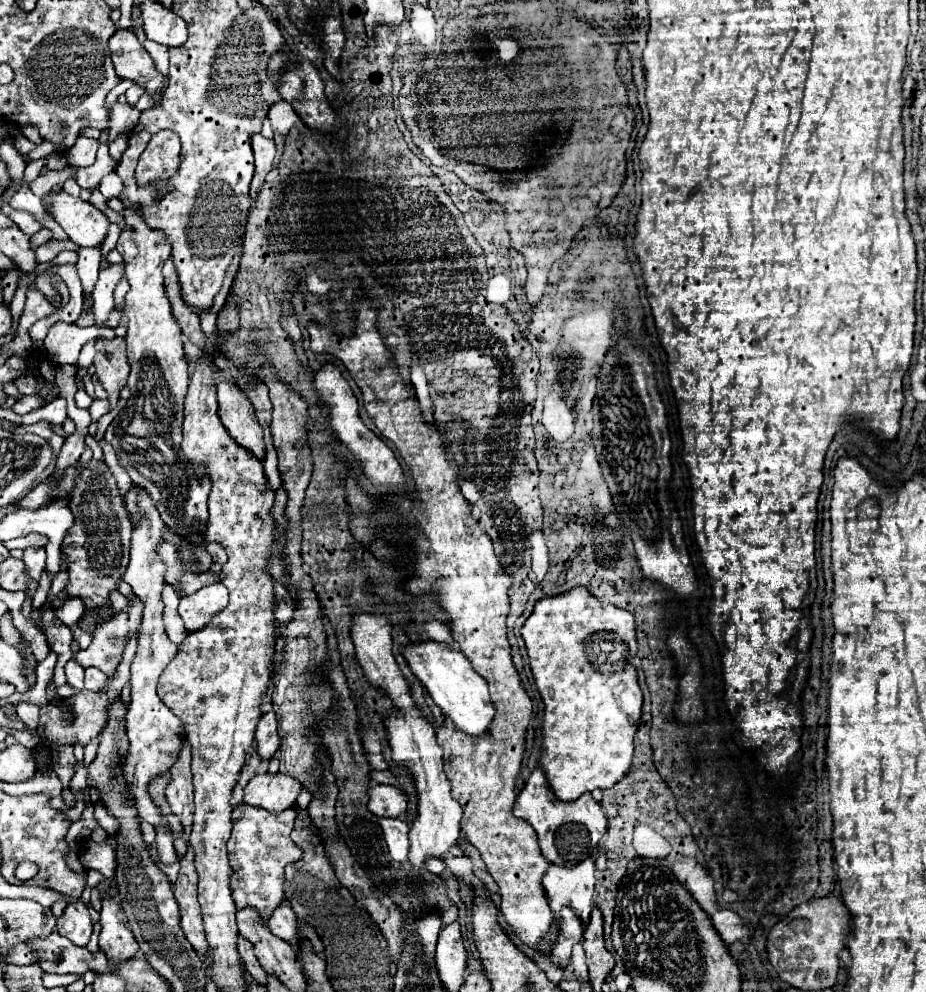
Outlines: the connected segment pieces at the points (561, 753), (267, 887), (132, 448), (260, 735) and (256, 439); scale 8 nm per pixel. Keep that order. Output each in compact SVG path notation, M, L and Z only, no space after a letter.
M576 586L568 592L536 600L534 612L522 626L522 638L536 686L544 700L544 750L540 766L548 778L548 786L560 800L576 800L584 792L614 786L632 766L632 740L642 714L642 690L632 664L638 652L634 616L624 608L600 602L588 588Z
M238 804L232 810L232 834L228 840L228 858L234 870L232 874L232 898L238 908L254 906L264 924L272 910L284 900L284 866L296 862L302 852L290 840L290 832L294 828L296 810L288 808L280 814L268 814L258 806Z
M126 208L124 218L126 228L118 238L116 248L128 264L126 278L130 282L124 308L124 314L128 316L126 354L132 366L128 378L130 398L108 426L104 440L114 446L118 462L126 468L132 482L150 492L164 524L180 536L188 536L188 526L192 520L198 520L200 526L204 526L208 520L206 500L212 484L208 478L196 478L180 450L182 410L190 376L184 360L182 332L172 316L172 308L162 284L162 264L170 256L170 242L162 232L148 228L136 208Z
M268 712L262 716L256 728L256 750L262 758L272 758L278 746L278 720L274 712Z
M220 368L214 370L218 404L220 404L220 420L226 426L228 434L246 450L264 458L266 446L262 440L262 428L256 420L256 410L246 394L234 384L228 382Z

